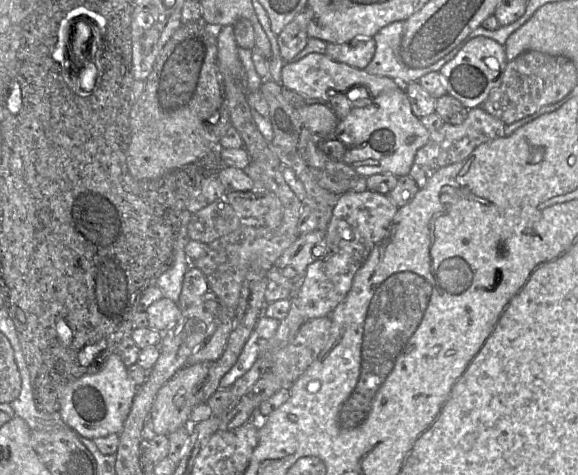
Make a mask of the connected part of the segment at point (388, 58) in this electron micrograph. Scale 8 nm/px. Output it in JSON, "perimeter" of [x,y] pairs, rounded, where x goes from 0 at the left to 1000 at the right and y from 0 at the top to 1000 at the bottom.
{"perimeter":[[[683,44],[659,59],[647,76],[649,114],[630,143],[637,154],[682,166],[692,175],[723,173],[742,154],[742,139],[711,143],[699,135],[692,118],[692,97],[704,44]]]}

